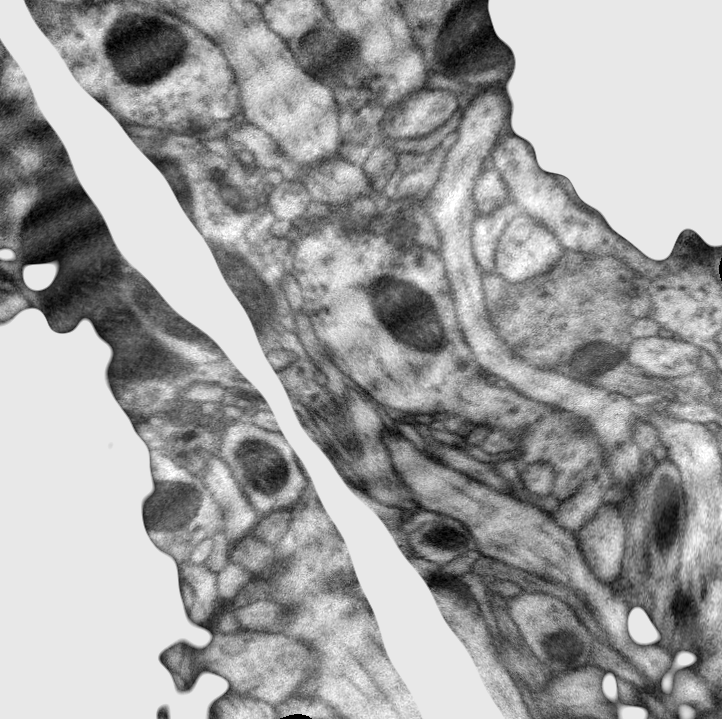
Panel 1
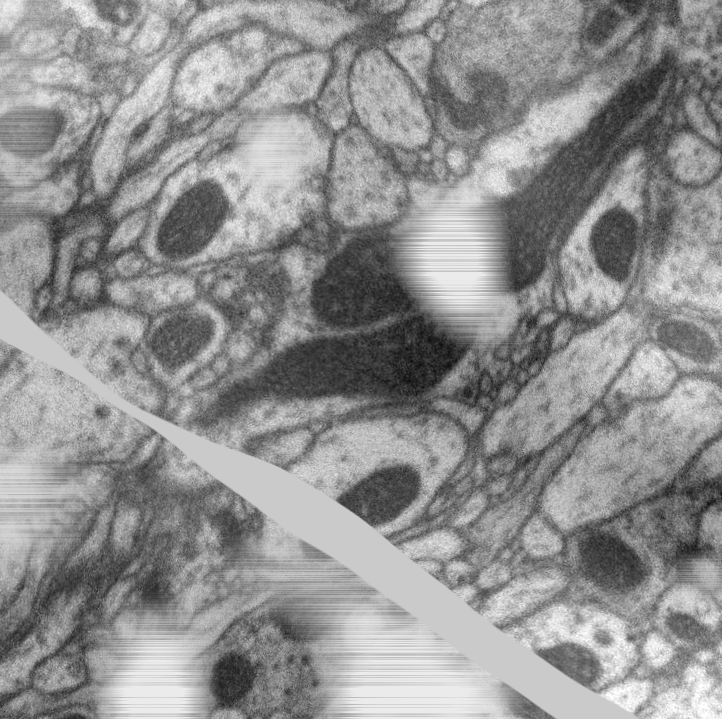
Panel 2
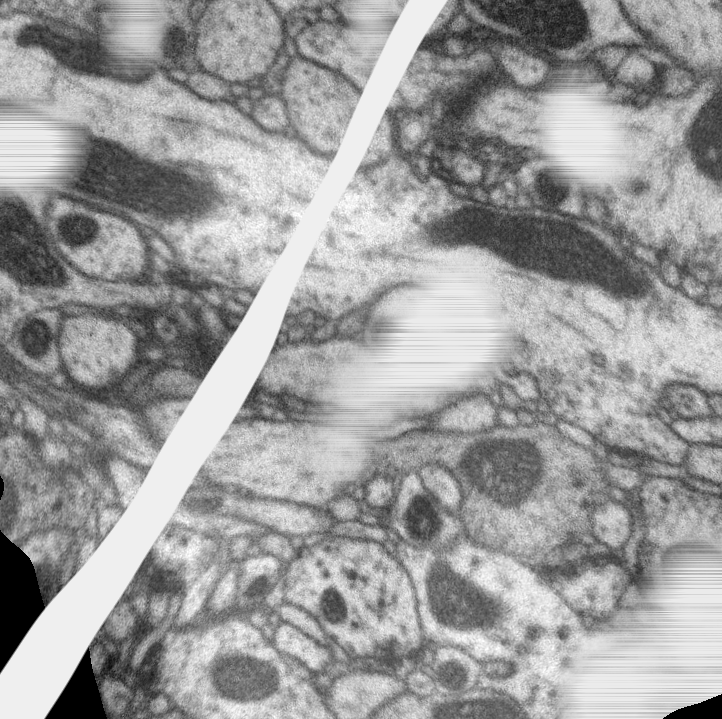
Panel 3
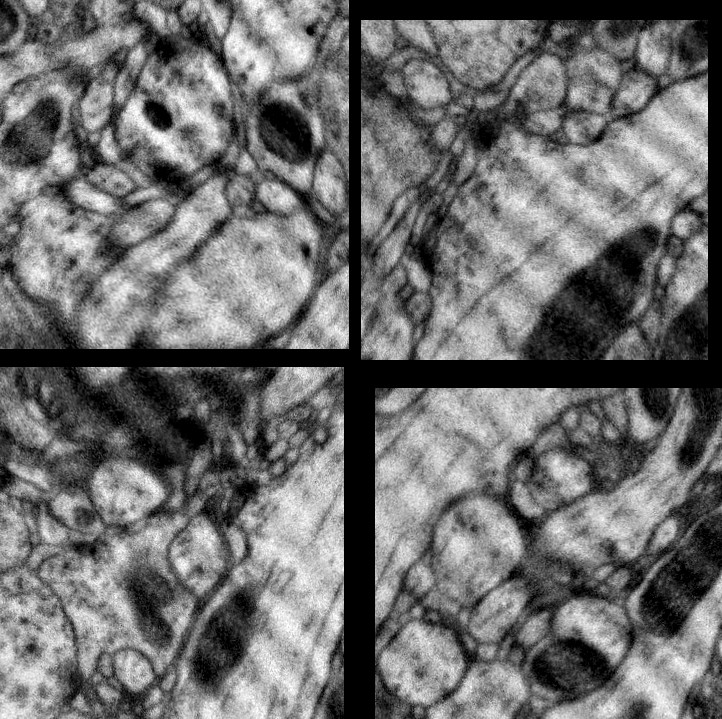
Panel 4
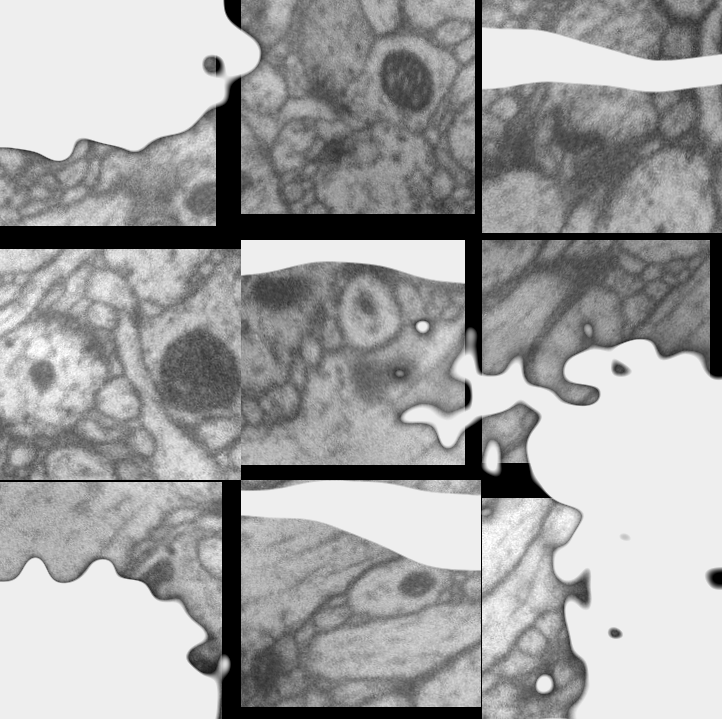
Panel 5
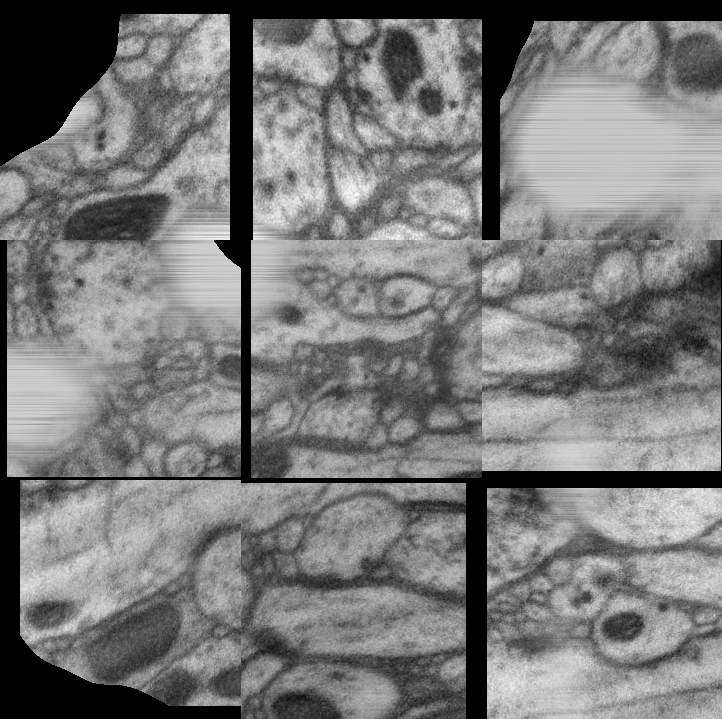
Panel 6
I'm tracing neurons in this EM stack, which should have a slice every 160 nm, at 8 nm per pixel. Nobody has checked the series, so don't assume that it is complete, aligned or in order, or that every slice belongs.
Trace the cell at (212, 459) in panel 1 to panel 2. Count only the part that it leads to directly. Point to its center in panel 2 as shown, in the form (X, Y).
(144, 294)

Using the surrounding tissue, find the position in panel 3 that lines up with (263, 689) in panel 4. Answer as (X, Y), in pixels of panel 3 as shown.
(86, 100)

